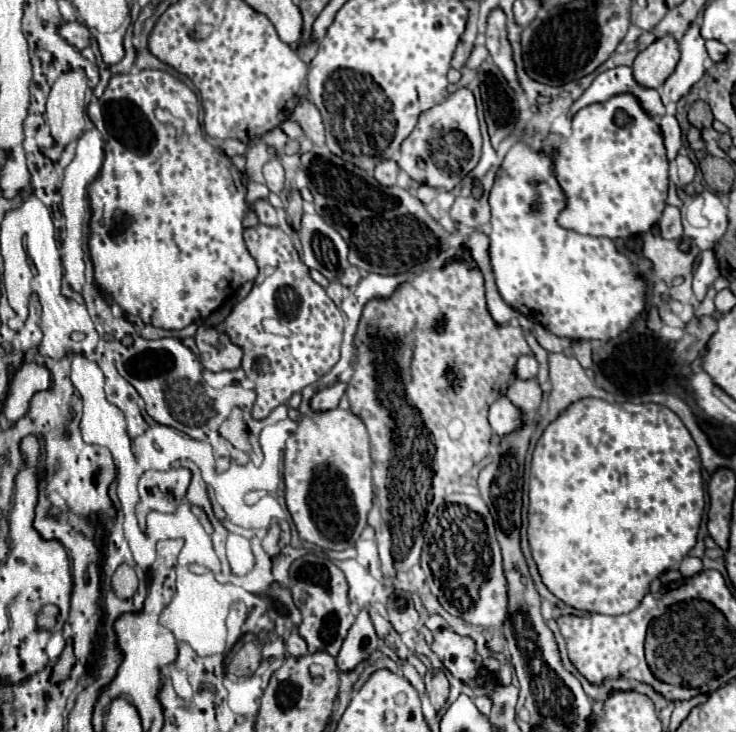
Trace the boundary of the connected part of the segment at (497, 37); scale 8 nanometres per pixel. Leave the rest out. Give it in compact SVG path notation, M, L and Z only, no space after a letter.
M501 9L491 11L489 15L489 23L487 23L487 49L491 59L495 61L495 65L501 69L503 77L509 81L509 85L515 91L523 91L521 83L517 79L517 71L515 71L515 61L513 61L513 51L511 51L511 43L507 39L507 19L505 13Z

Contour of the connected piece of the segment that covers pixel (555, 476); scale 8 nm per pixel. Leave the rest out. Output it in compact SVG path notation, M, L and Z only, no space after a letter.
M587 397L571 403L567 411L563 411L555 421L547 425L547 429L543 431L541 439L535 445L533 461L531 461L527 537L529 537L531 555L537 563L545 587L565 605L579 611L601 613L601 615L623 615L633 611L641 603L641 599L649 593L651 581L663 575L665 571L673 569L697 543L697 533L705 507L705 492L705 483L701 477L701 459L695 441L691 439L683 421L671 409L657 403L641 403L641 405L609 403L605 399L595 399L595 397Z

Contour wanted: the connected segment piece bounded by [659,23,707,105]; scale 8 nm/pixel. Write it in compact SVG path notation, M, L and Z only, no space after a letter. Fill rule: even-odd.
M691 23L691 27L679 41L679 49L681 49L681 59L677 63L677 69L659 87L663 105L677 103L681 97L685 97L705 73L707 51L705 51L705 39L699 35L699 25Z

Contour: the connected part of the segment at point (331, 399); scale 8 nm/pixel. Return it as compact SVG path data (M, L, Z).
M335 381L335 383L327 385L325 389L321 389L321 391L317 391L317 393L313 395L311 407L313 407L313 409L323 409L323 411L325 411L325 409L335 409L335 407L339 405L339 399L343 397L345 389L347 389L347 385L341 383L341 381Z

